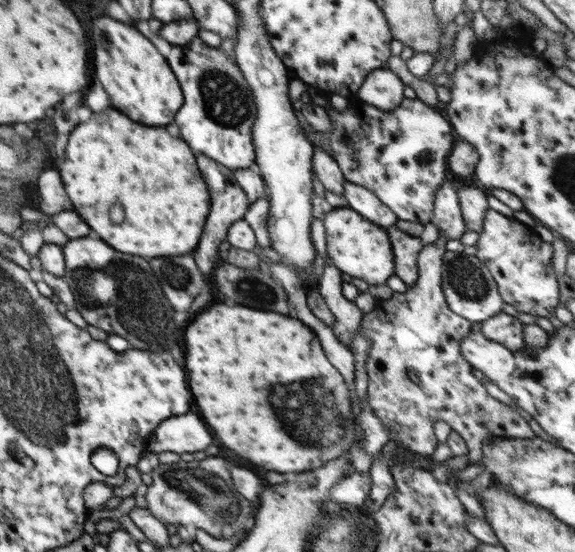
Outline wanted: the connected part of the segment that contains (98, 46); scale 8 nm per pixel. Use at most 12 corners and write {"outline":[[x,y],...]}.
{"outline":[[95,19],[95,75],[111,105],[151,127],[183,92],[137,29]]}

